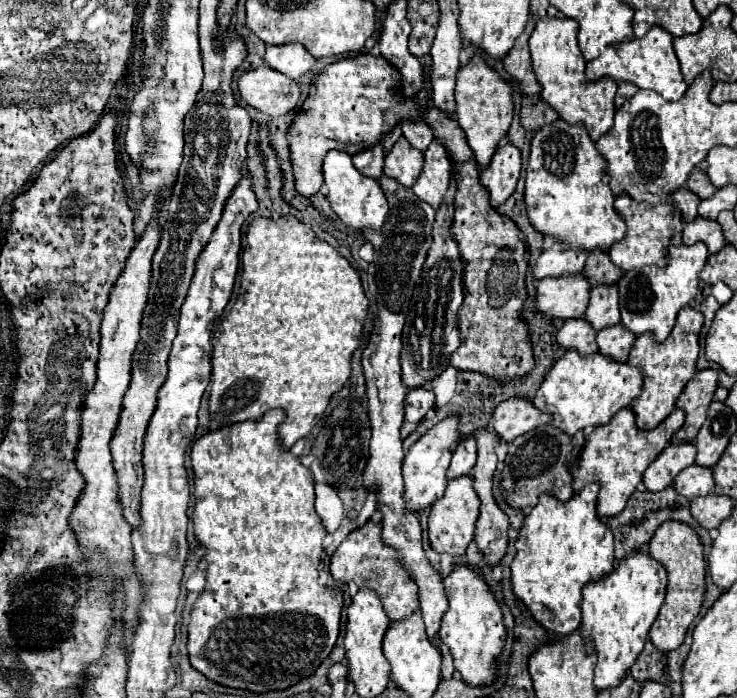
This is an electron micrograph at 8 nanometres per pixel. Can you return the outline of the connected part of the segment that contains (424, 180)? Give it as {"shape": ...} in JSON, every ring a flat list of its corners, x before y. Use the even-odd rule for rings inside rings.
{"shape":[[435,139,423,153,423,159,423,171,411,189,419,199,427,201,433,209,439,209,439,203,443,201,449,187,451,161,445,147]]}

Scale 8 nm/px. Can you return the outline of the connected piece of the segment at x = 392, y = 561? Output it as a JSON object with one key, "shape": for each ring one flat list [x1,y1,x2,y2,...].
{"shape":[[365,523,363,527,351,531,347,539,339,545,335,555,331,557,329,571,335,581,341,583,355,583,359,589,371,589,379,595,383,609,389,617,391,623,405,621,413,611,419,609,417,601,417,585,415,581,407,575,407,571,399,565,395,549,389,545,383,545,381,541,381,525,375,523]]}

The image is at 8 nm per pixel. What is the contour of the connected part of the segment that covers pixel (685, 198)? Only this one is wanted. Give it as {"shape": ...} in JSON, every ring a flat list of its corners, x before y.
{"shape":[[687,187,677,189,675,193,671,193,671,201,681,209,683,221,693,221,697,217,699,197,695,197,695,193,691,193]]}

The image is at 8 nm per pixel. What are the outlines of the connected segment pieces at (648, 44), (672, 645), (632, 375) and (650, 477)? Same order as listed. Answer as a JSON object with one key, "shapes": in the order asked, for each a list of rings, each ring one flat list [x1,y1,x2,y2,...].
{"shapes":[[[651,27,647,35,641,39,631,39,627,43,617,45,617,57,607,69,585,69,589,81,597,81,601,77,611,77,615,81,627,81,637,85,639,89,651,89,667,101,679,101,687,91,687,83,679,71,679,61,673,51,673,37,665,29]],[[667,521,663,523,651,537,647,551,651,559,659,561,667,571,667,597,661,607,659,617,651,625,649,639,659,651,673,651,677,649,689,625,699,615,703,595,705,595,705,561,703,561,703,545,699,541,699,535,689,529,689,525,683,525,679,521]],[[567,351,555,363,551,373,547,373,531,403,539,411,549,413,553,417,553,425,559,431,573,437,577,431,605,425,607,421,611,421,611,417,619,409,629,407,631,401,641,393,641,385,643,375,637,367,629,367,627,363,615,363,601,353,581,357,577,351]],[[683,443,683,445,667,445,659,457,647,467,643,475,643,485,647,491,657,493,663,491,673,483,679,471,687,469,695,463,695,445]]]}

